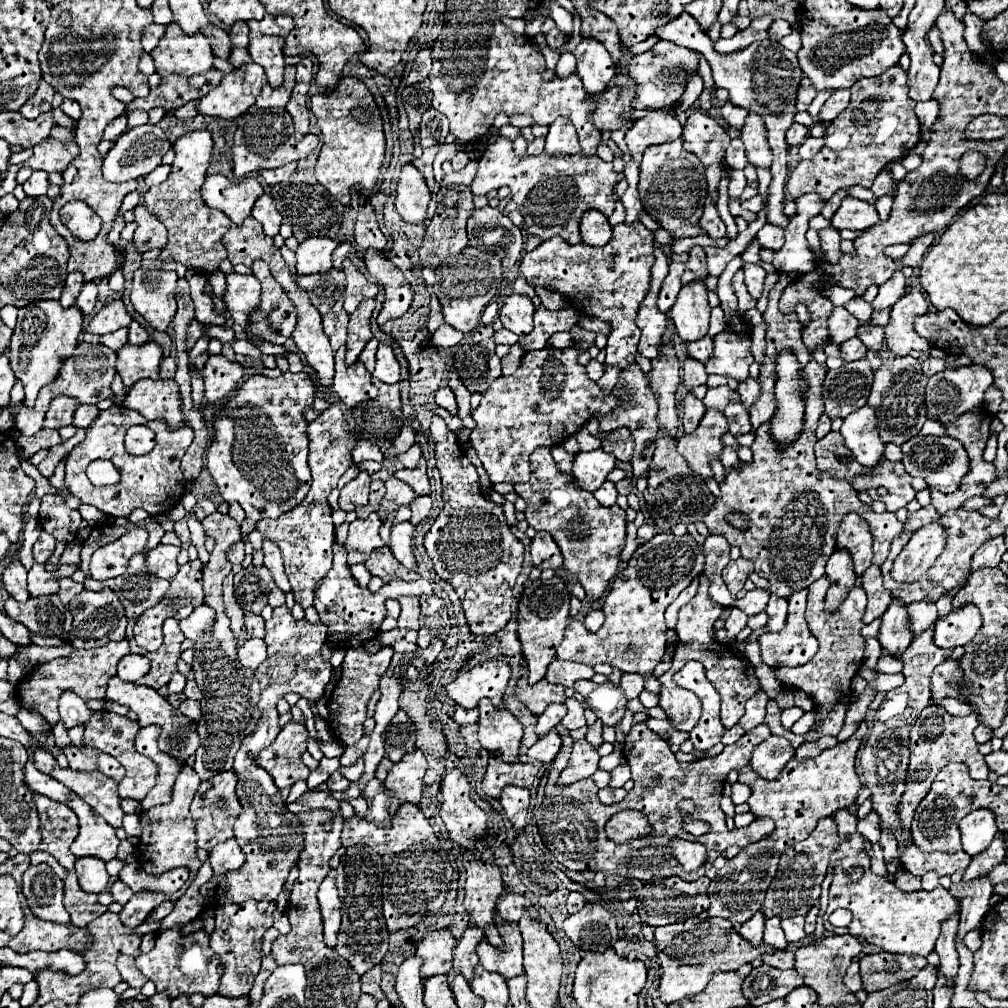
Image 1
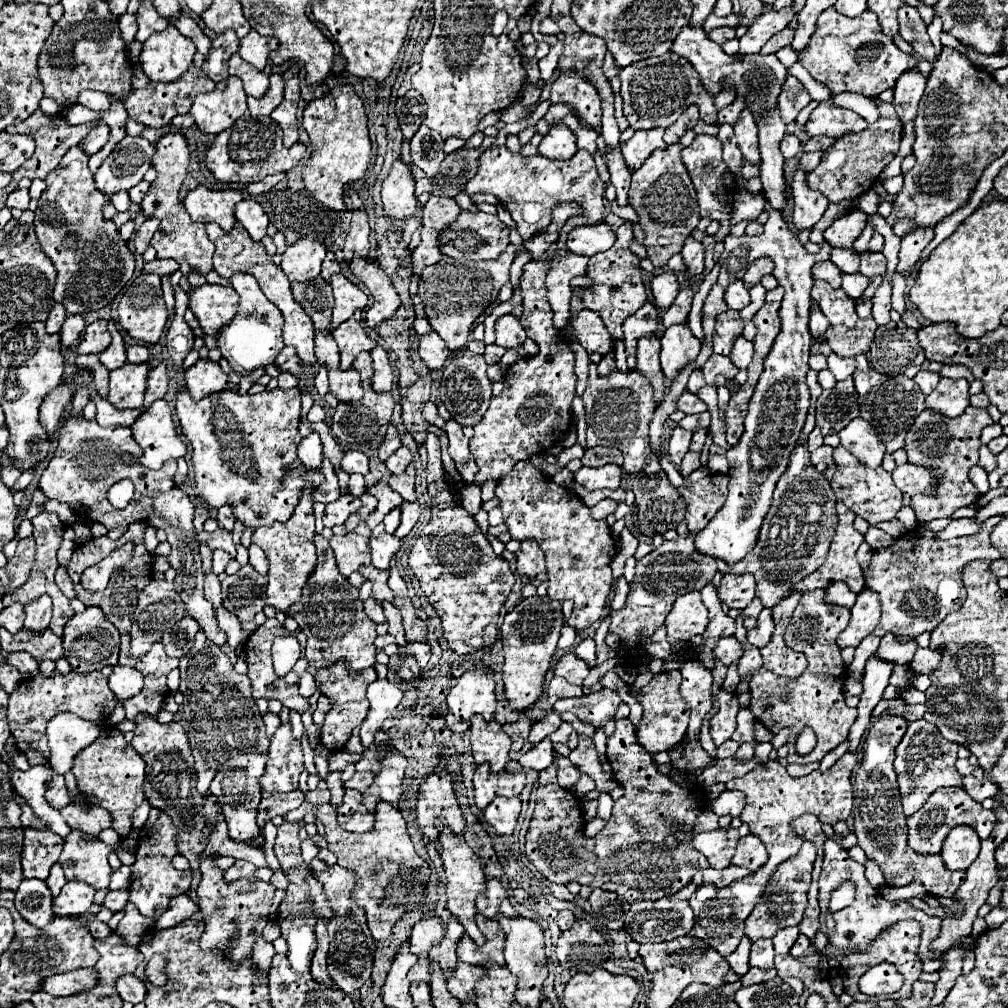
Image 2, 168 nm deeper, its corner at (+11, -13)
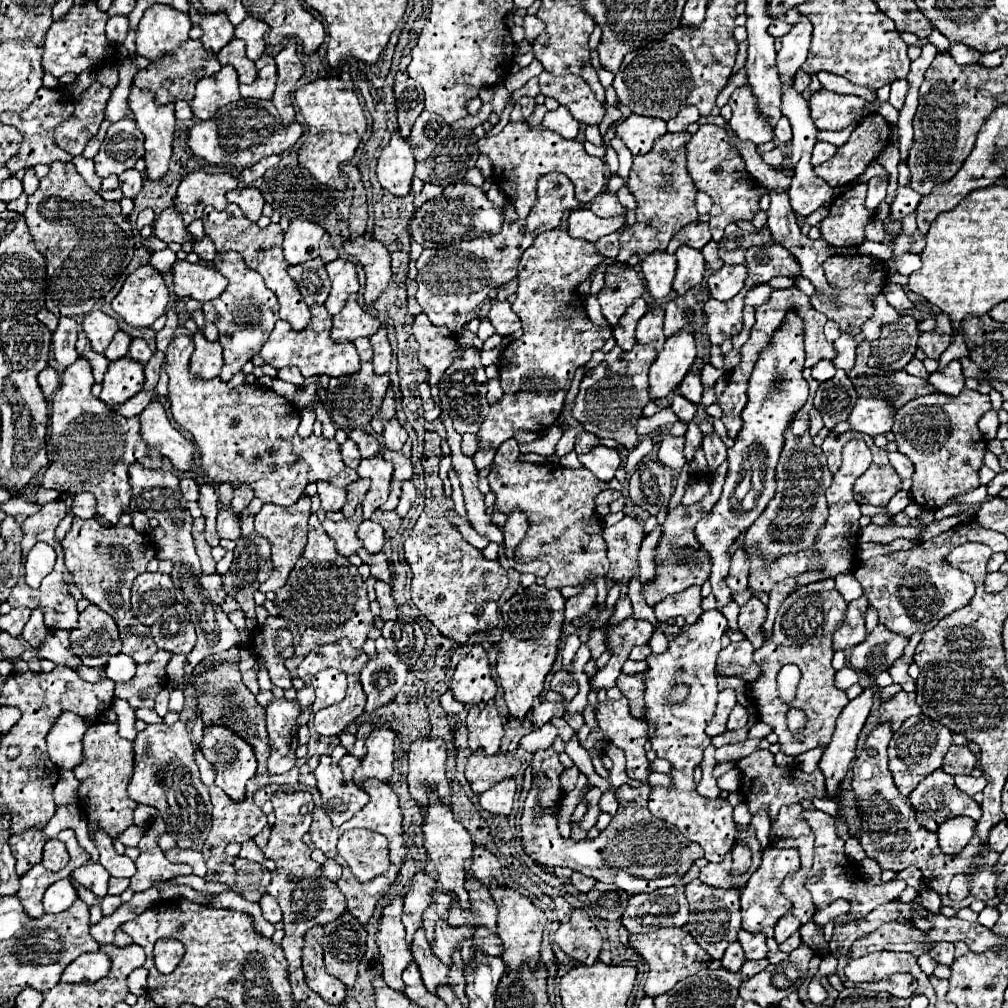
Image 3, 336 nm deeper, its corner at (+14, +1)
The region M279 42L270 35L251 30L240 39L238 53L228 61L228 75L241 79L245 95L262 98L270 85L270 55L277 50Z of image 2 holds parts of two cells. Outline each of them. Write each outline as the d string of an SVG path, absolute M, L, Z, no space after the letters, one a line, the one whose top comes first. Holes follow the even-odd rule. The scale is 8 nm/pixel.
M251 30L247 36L240 39L238 53L245 62L259 70L269 65L270 55L277 50L279 42L270 35L261 35Z
M239 53L233 54L228 61L228 75L241 79L245 95L252 98L262 98L270 85L270 64L263 70L259 70L245 62Z

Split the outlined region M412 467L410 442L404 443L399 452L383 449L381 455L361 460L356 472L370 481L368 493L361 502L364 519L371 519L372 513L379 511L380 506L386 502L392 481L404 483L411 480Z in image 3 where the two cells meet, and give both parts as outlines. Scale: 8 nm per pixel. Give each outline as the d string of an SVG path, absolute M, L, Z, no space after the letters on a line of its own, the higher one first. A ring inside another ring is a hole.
M410 442L404 443L404 447L399 452L383 449L383 458L393 464L393 481L404 483L411 480L412 467L410 464Z
M382 455L363 458L356 472L370 481L368 493L361 502L364 519L368 520L388 499L393 481L393 464L387 462Z

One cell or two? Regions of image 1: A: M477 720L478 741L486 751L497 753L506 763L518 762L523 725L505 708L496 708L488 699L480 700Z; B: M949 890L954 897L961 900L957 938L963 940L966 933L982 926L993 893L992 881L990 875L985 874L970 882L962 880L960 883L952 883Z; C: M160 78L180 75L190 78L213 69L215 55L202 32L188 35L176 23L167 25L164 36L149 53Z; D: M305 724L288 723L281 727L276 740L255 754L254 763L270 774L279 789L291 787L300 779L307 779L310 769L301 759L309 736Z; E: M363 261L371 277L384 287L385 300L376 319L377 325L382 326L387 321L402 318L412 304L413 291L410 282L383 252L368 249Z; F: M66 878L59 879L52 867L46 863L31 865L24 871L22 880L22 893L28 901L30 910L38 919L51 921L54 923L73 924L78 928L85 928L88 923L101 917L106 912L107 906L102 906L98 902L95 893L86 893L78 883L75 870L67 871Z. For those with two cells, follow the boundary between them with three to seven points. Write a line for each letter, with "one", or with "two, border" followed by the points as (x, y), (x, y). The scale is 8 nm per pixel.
A: one
B: one
C: one
D: one
E: one
F: two, border (63, 881), (63, 905), (69, 914), (71, 923)

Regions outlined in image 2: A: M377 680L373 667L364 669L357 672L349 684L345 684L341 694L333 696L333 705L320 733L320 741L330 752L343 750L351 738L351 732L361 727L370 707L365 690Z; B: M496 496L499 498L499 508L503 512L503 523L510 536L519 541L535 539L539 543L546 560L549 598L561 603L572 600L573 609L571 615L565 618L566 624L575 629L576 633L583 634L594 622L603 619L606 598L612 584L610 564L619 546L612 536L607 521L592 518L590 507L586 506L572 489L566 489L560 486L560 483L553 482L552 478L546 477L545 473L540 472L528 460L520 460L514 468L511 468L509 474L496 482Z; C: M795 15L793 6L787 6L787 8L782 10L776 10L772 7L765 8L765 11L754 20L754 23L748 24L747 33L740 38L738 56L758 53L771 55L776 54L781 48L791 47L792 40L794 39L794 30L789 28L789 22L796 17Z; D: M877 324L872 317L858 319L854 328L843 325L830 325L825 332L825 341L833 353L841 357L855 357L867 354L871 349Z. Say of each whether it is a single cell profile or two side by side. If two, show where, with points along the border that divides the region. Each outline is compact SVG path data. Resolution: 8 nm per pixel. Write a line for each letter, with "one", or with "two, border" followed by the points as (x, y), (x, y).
A: one
B: one
C: two, border (788, 27), (775, 33), (760, 48), (760, 52)
D: one

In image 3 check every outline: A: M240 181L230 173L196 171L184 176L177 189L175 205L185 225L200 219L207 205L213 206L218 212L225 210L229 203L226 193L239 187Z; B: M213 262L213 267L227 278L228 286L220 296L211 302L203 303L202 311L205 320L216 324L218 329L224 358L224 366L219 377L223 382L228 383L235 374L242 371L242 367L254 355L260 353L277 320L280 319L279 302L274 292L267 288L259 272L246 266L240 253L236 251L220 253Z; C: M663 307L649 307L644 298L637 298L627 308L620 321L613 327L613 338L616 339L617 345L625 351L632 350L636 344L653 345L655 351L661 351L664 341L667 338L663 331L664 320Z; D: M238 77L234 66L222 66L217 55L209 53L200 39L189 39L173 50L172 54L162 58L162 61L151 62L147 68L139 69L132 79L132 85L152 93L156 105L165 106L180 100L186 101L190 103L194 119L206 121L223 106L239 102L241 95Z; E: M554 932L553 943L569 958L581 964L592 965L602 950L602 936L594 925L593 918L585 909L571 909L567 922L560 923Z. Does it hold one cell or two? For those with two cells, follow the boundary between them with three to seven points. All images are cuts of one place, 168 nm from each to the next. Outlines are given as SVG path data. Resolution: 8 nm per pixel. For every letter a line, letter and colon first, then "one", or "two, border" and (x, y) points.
A: one
B: one
C: two, border (649, 307), (639, 318), (634, 328), (637, 343)
D: two, border (222, 67), (210, 75), (204, 75), (195, 84), (194, 94), (190, 102)
E: one

